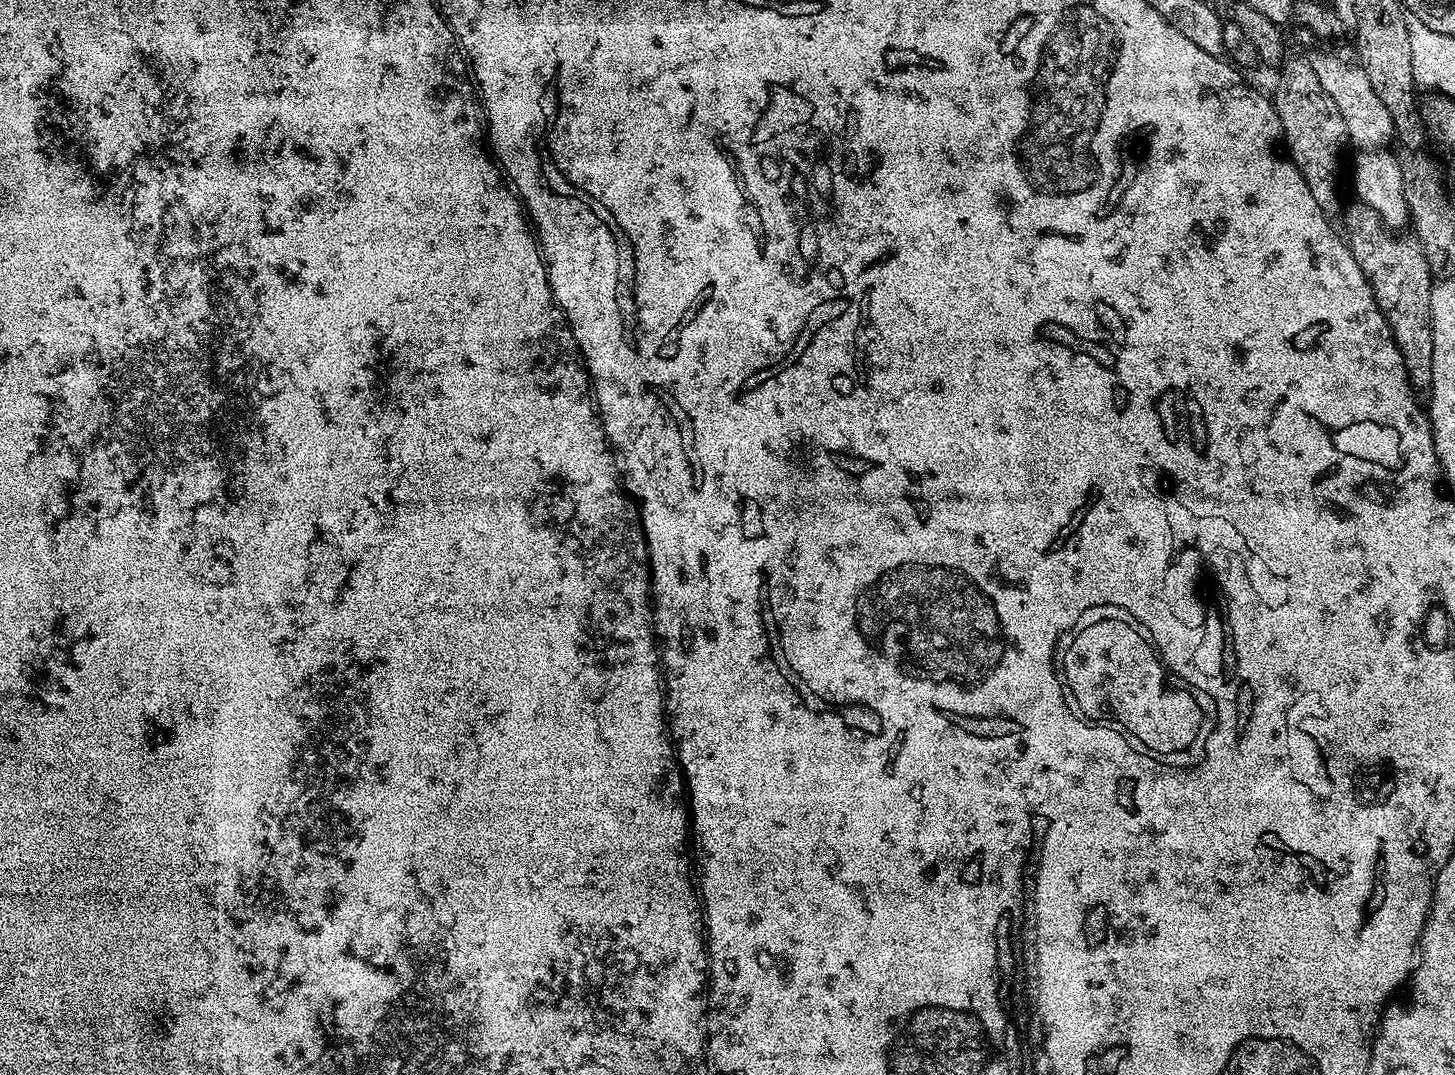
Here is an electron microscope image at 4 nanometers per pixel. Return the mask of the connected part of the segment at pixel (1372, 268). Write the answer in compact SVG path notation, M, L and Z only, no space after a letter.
M1352 202L1342 212L1346 243L1354 254L1354 262L1368 279L1374 298L1396 339L1398 350L1408 371L1408 381L1413 389L1431 389L1432 386L1432 323L1430 322L1430 294L1434 283L1434 269L1428 265L1424 248L1415 235L1400 236L1399 231L1390 229L1370 206Z

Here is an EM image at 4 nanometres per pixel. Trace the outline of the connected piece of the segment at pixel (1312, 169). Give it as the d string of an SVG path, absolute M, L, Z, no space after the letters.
M1285 59L1279 65L1280 77L1276 80L1276 89L1270 92L1272 104L1280 119L1282 144L1288 147L1287 159L1302 174L1314 202L1322 206L1329 218L1341 211L1340 180L1336 171L1340 168L1340 151L1349 143L1346 123L1342 113L1334 104L1334 99L1326 94L1318 77L1311 69L1309 61Z

